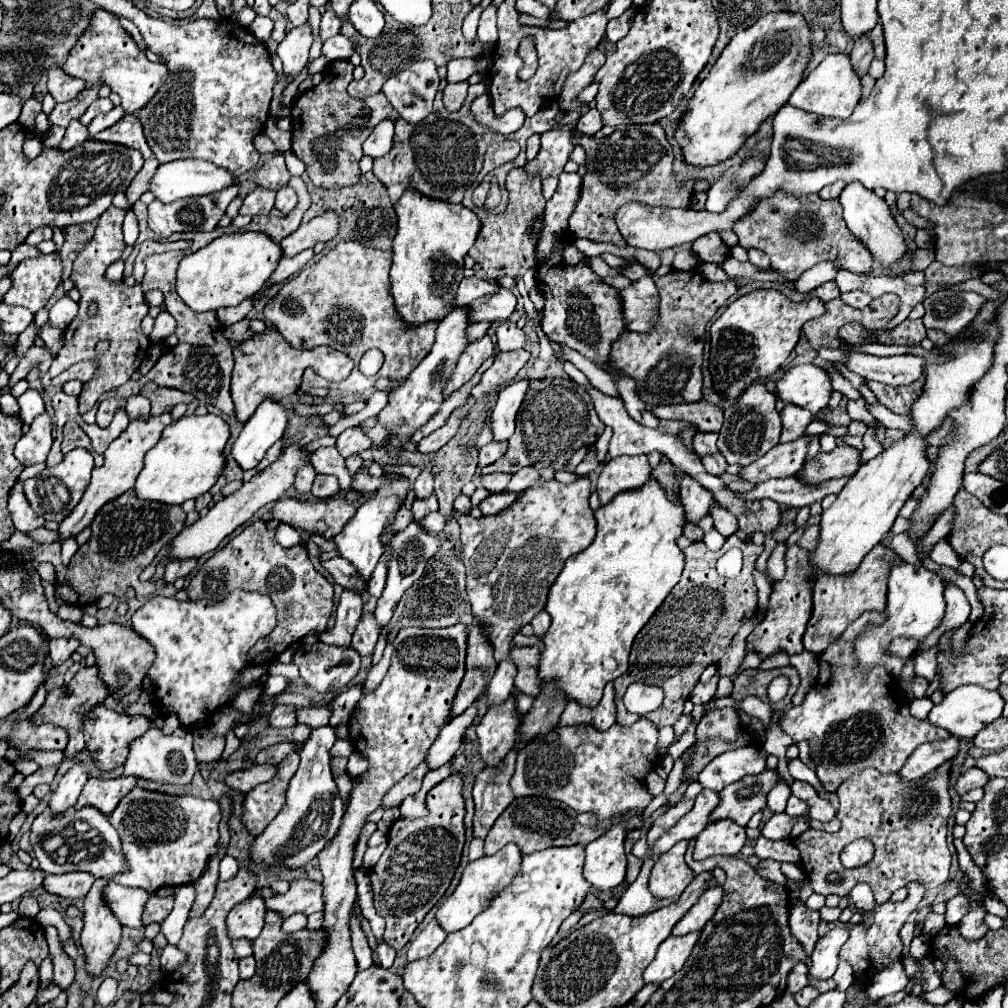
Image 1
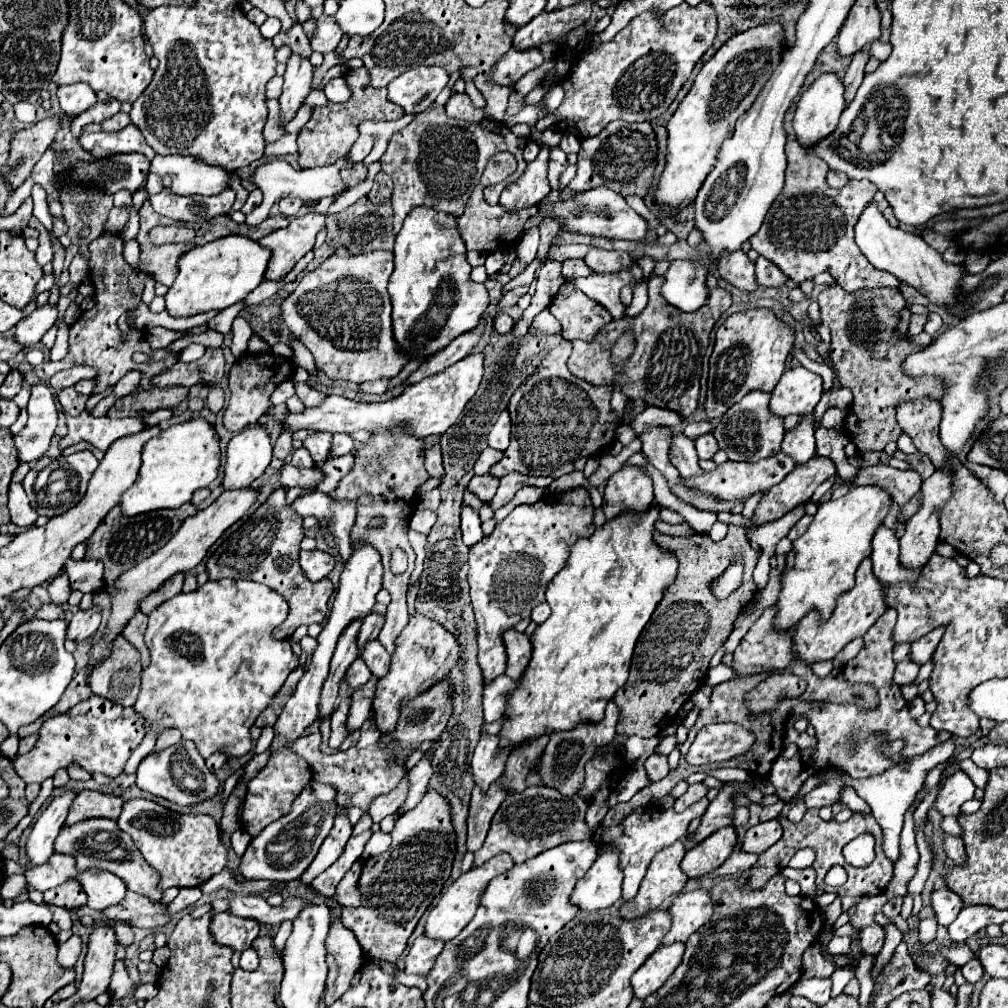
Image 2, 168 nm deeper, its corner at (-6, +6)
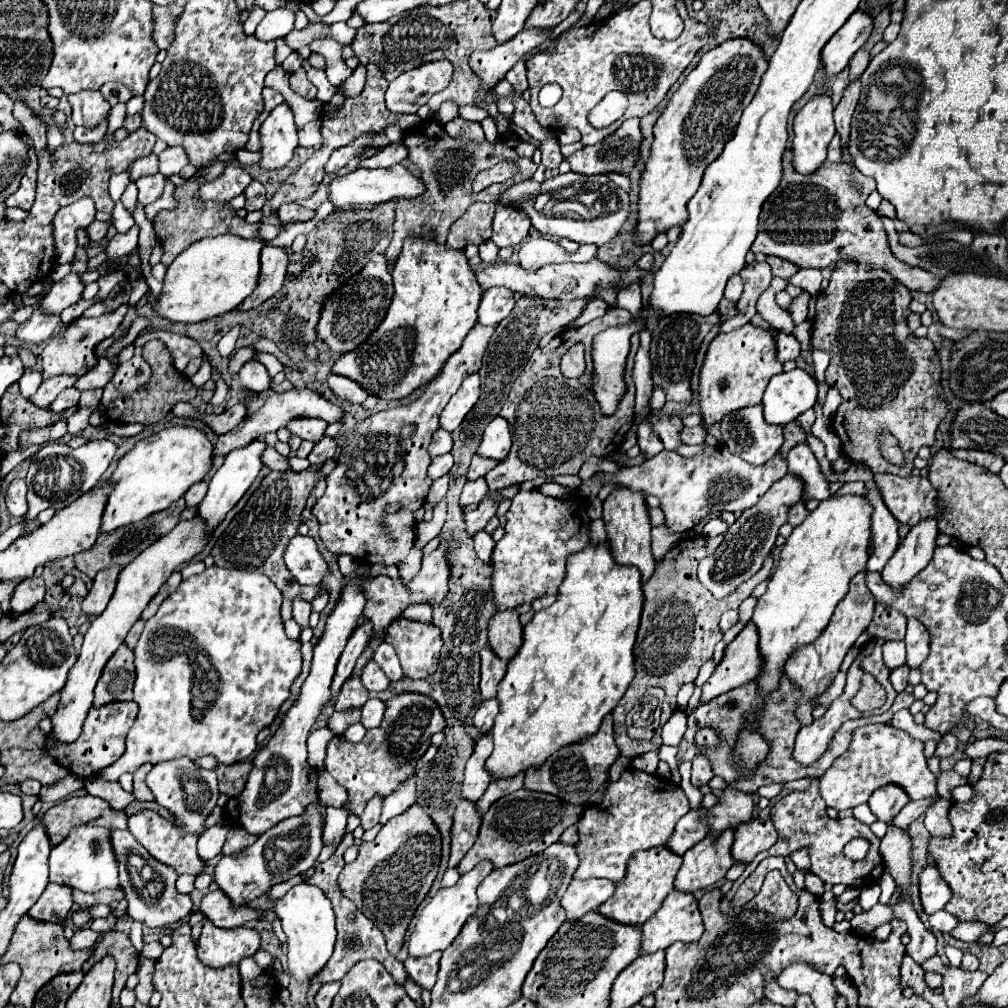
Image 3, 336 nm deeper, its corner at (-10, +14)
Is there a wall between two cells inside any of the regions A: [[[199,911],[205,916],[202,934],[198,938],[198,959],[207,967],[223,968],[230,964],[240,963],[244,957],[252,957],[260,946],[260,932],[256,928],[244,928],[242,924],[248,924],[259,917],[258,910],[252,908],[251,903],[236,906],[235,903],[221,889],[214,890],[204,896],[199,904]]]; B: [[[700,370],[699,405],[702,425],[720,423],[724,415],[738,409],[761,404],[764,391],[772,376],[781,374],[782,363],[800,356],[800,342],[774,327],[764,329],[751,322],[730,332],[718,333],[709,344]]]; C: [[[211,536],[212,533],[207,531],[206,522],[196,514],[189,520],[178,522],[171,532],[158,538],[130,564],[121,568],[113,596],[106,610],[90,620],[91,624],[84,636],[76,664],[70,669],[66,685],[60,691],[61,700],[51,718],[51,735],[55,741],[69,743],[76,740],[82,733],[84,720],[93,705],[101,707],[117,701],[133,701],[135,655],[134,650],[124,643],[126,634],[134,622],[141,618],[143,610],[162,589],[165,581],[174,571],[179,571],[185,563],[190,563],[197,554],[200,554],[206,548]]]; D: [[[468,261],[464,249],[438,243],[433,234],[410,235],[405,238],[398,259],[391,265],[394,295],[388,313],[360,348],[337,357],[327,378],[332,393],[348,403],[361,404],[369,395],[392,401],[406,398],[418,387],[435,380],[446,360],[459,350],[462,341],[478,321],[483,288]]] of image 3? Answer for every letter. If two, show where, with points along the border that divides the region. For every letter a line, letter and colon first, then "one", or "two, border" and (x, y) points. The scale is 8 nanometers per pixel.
A: two, border (206, 919), (224, 928), (241, 926)
B: two, border (779, 332), (775, 335), (774, 342), (776, 344), (776, 356), (781, 363)
C: two, border (123, 642), (107, 660), (95, 683), (92, 692), (93, 704)
D: two, border (331, 373), (341, 373), (355, 379), (369, 394)

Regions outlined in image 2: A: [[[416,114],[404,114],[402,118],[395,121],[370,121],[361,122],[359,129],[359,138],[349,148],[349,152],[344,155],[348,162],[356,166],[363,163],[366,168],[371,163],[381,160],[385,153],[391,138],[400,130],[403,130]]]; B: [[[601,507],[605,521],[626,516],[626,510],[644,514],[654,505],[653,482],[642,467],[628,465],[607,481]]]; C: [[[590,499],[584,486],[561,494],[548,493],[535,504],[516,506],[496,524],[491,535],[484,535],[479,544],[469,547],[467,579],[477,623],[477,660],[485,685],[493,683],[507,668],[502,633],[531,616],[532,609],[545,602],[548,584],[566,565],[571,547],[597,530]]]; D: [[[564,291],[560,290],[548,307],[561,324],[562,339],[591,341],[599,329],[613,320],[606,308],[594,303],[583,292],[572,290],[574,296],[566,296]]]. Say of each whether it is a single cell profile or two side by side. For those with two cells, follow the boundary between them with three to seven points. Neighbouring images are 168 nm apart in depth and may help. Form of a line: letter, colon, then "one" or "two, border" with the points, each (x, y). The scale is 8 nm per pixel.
A: two, border (360, 134), (367, 133), (374, 138), (374, 144), (362, 162)
B: one
C: one
D: one

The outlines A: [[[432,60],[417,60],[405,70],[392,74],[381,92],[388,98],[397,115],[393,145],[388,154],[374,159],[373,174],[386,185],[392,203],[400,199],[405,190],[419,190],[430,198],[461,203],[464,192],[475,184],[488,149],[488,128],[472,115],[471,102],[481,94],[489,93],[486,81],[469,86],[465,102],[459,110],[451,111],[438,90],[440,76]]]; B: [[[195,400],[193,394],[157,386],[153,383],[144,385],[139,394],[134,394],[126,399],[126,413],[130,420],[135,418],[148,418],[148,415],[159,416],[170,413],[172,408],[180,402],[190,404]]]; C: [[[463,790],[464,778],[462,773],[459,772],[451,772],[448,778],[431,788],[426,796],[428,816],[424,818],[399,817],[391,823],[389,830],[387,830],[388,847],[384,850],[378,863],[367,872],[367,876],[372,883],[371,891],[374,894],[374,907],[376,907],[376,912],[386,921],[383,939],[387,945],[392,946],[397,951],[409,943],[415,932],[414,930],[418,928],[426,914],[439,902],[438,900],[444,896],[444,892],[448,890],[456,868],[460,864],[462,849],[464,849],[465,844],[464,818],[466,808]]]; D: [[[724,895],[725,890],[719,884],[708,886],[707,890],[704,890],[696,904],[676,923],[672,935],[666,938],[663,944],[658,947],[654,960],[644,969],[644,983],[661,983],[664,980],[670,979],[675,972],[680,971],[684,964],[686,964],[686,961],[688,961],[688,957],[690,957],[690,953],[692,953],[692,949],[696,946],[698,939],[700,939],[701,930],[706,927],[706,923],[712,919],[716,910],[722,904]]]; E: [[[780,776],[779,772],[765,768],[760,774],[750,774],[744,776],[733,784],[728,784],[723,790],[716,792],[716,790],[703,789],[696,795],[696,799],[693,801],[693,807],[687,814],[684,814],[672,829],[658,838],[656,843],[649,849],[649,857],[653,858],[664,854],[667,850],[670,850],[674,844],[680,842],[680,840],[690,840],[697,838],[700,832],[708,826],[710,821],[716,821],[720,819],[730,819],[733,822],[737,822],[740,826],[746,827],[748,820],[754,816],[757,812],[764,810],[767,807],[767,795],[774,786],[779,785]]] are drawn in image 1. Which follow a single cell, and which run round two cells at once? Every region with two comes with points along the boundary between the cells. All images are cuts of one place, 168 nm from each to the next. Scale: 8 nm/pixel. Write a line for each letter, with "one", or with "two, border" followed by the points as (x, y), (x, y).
A: two, border (438, 90), (432, 102), (431, 112), (420, 122), (412, 123), (398, 117)
B: two, border (139, 393), (143, 394), (149, 401), (150, 414)
C: one
D: two, border (700, 931), (694, 930), (684, 935), (672, 935)
E: two, border (719, 793), (719, 803), (710, 814), (711, 820)

